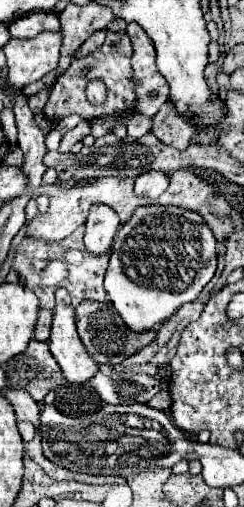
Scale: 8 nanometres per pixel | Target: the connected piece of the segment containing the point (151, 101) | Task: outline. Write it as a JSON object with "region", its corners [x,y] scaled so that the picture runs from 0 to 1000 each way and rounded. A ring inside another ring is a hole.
{"region":[[[570,47],[520,51],[520,71],[545,87],[545,158],[553,158],[553,221],[635,229],[693,193],[693,166],[635,126],[635,87]]]}

